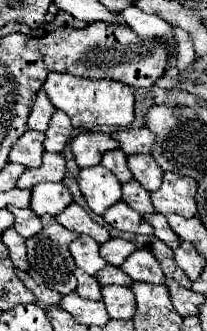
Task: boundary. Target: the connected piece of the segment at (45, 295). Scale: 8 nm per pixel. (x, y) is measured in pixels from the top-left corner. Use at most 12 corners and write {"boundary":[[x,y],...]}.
{"boundary":[[25,271],[17,277],[39,299],[39,303],[57,307],[61,295],[37,283]]}

